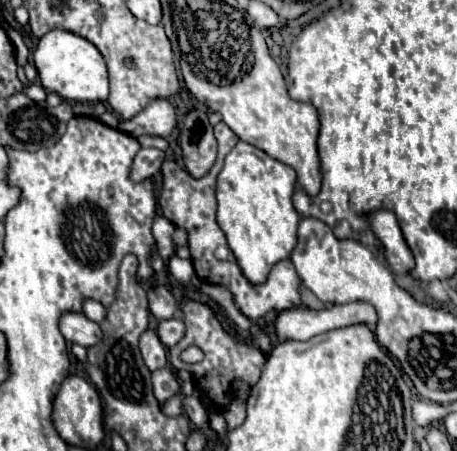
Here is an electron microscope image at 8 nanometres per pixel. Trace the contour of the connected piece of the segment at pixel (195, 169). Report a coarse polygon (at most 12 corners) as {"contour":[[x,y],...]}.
{"contour":[[202,109],[182,119],[186,169],[202,177],[216,161],[216,137]]}

